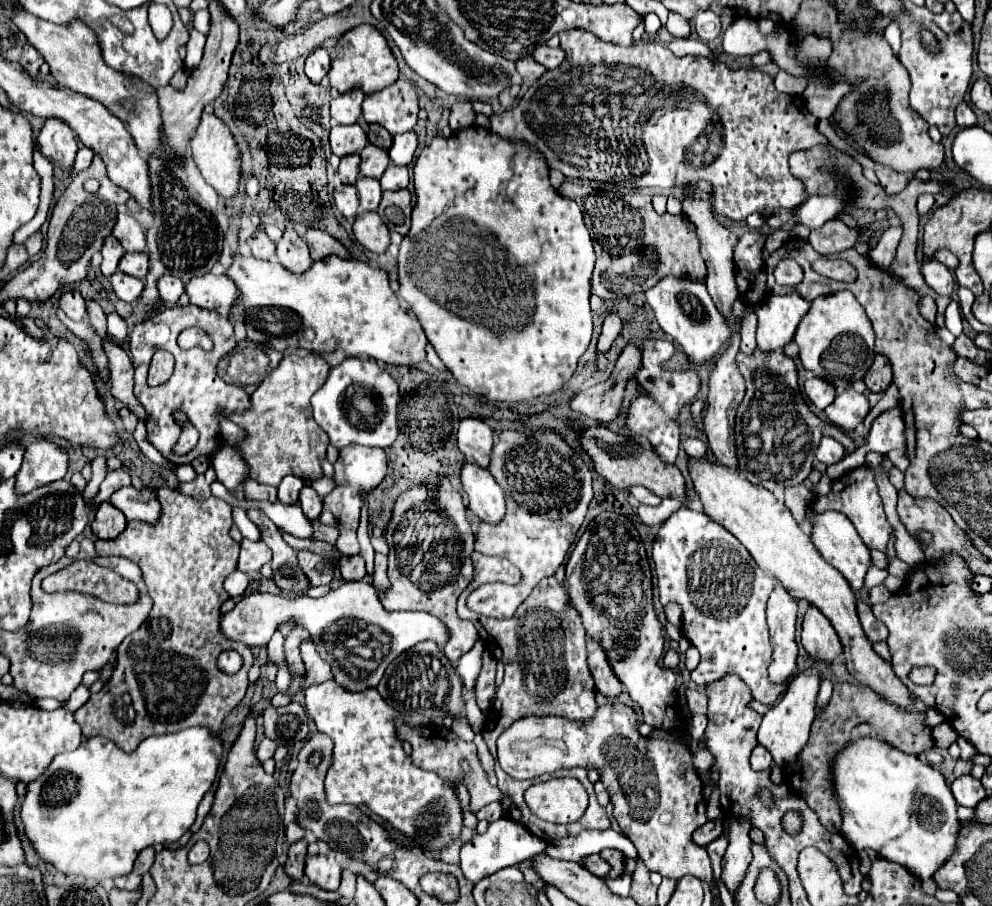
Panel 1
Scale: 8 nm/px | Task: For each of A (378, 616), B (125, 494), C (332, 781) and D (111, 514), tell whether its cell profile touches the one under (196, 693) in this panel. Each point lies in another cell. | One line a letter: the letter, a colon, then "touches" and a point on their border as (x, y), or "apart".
A: touches (228, 637)
B: touches (147, 519)
C: apart
D: touches (116, 535)

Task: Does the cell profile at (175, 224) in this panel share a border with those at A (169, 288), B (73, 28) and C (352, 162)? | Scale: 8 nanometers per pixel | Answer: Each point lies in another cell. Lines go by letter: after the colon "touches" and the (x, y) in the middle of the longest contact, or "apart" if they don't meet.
A: touches (170, 274)
B: touches (160, 156)
C: apart

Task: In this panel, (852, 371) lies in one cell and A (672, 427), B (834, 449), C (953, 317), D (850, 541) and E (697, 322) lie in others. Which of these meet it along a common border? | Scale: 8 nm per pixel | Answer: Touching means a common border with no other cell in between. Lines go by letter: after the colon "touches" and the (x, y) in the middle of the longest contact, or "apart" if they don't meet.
A: apart
B: apart
C: apart
D: apart
E: apart

